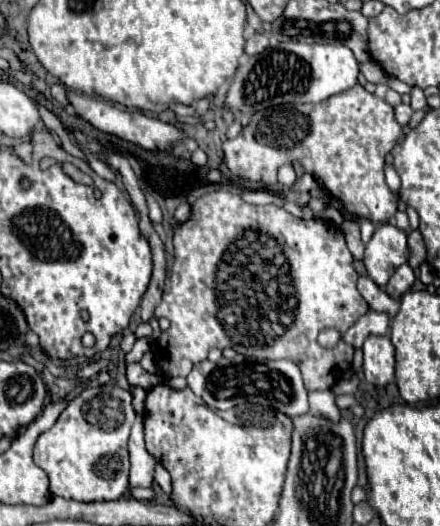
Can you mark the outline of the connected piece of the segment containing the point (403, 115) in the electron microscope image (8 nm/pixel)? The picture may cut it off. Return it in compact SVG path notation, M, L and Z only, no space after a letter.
M405 103L397 105L397 107L395 107L395 119L397 119L397 123L399 123L401 127L405 127L405 125L409 123L411 113L413 113L413 109L411 109L409 105L405 105Z

